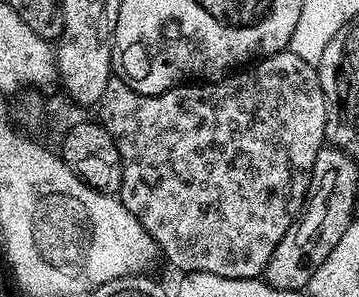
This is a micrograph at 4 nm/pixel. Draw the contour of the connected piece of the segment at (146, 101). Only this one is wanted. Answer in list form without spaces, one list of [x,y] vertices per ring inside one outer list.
[[[286,50],[258,59],[252,66],[234,71],[224,78],[217,78],[212,82],[178,84],[176,88],[168,88],[158,96],[144,96],[133,92],[131,86],[127,86],[127,82],[123,82],[120,78],[111,78],[107,82],[107,90],[103,90],[99,111],[101,111],[100,123],[104,124],[111,138],[115,138],[115,146],[119,146],[123,162],[123,182],[119,193],[121,204],[143,226],[143,230],[151,234],[160,255],[166,256],[175,267],[182,268],[180,271],[185,274],[206,272],[232,280],[258,279],[264,273],[271,254],[275,254],[275,246],[279,246],[283,234],[287,234],[287,230],[301,215],[311,191],[315,158],[326,143],[325,95],[317,77],[316,67],[303,62],[298,53]]]

